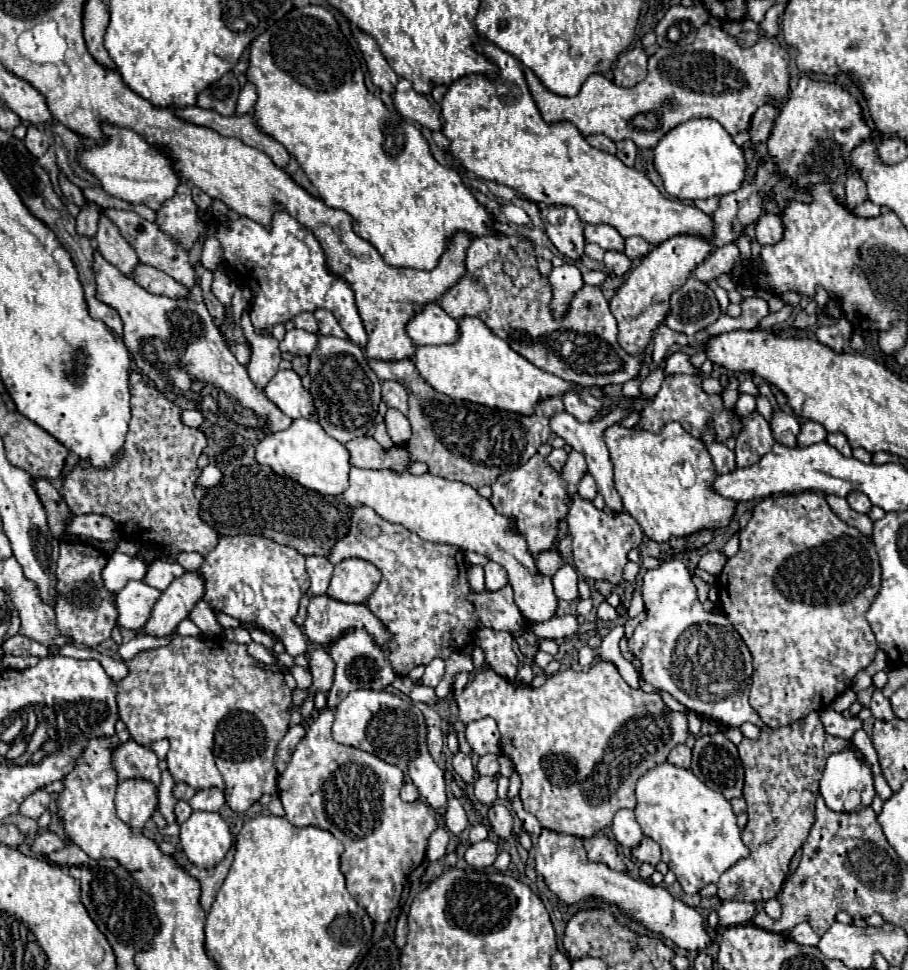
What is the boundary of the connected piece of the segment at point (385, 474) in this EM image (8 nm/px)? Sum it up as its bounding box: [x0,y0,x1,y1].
[343,467,557,621]

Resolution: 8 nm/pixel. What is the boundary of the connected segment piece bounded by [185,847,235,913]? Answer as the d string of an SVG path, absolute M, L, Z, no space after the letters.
M235 847L227 853L227 857L213 869L199 869L195 865L187 865L185 871L199 881L201 885L201 897L199 897L199 903L201 903L201 909L207 913L215 901L215 895L225 879L225 875L229 873L229 867L231 867L231 861L233 861L233 853L235 853Z

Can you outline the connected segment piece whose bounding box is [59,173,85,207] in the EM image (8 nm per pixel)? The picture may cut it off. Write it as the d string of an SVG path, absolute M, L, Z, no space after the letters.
M63 173L59 175L59 185L61 185L61 191L63 191L63 195L69 199L69 201L73 201L75 205L79 205L79 207L83 207L85 205L85 197L83 197L83 193L81 193L81 189L77 187L77 185L73 185Z

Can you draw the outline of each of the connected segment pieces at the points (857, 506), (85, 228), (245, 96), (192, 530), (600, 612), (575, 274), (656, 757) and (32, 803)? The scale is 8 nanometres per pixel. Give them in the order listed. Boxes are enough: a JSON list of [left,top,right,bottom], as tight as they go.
[[847,493,871,513],[77,201,99,237],[235,83,257,115],[61,373,219,555],[597,603,619,621],[549,263,583,317],[457,661,689,839],[19,789,51,819]]

